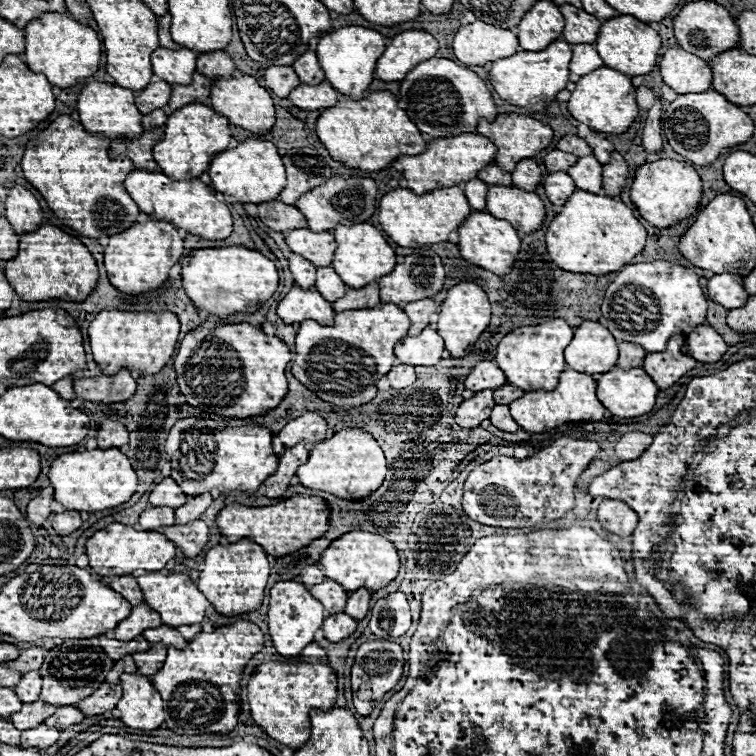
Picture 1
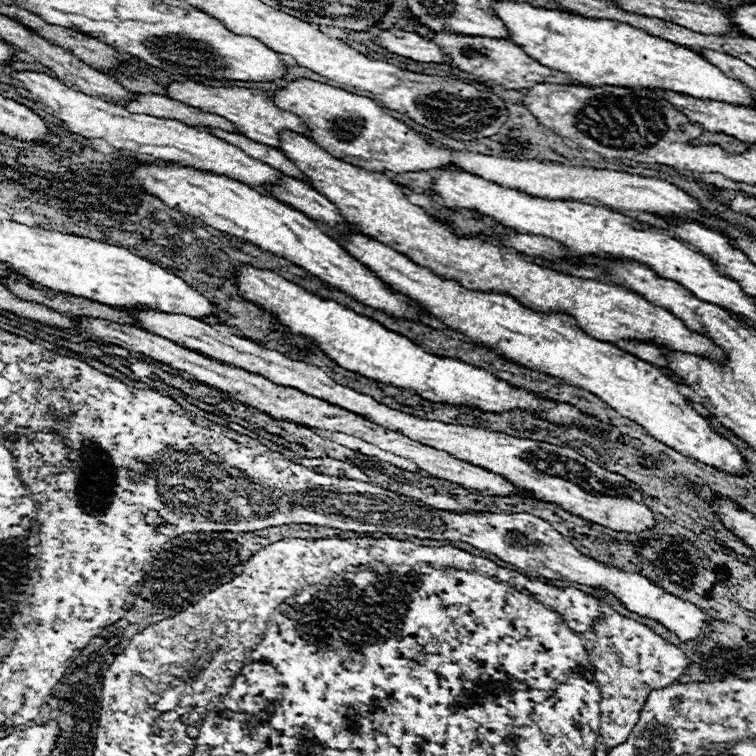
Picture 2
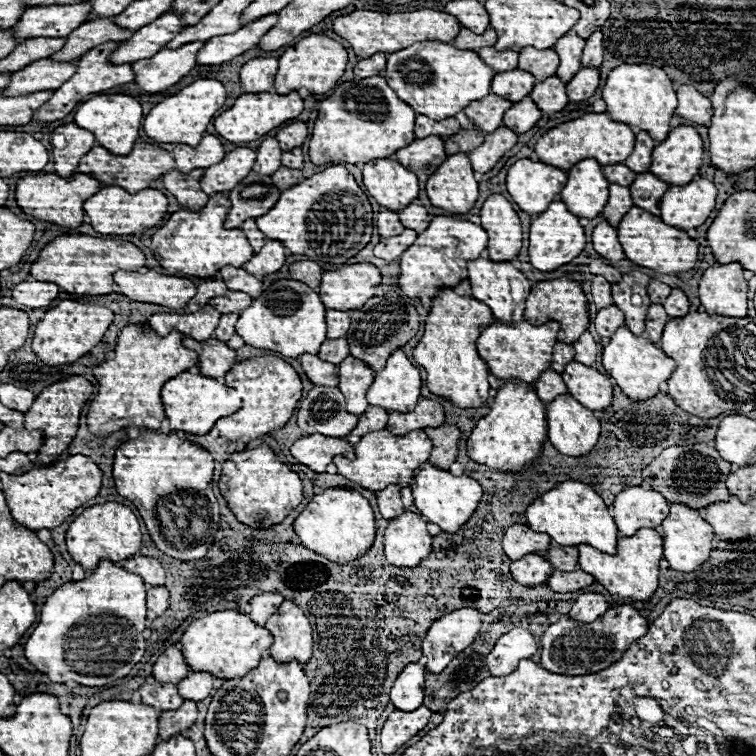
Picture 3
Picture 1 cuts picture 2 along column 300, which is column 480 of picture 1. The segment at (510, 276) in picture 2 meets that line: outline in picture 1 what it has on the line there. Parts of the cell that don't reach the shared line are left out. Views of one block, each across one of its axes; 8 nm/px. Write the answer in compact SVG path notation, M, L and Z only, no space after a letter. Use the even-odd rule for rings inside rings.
M462 134L462 136L450 136L450 138L436 138L430 140L428 150L420 156L400 156L398 164L402 166L404 178L408 180L408 188L414 194L426 194L434 188L448 188L458 186L460 182L472 180L478 176L480 170L484 170L488 164L494 162L498 148L490 140L486 140L480 134Z

